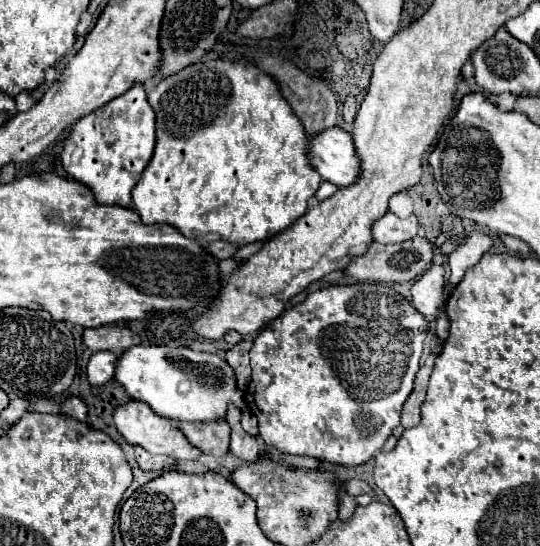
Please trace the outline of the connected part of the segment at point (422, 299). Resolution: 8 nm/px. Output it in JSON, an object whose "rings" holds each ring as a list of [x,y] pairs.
{"rings":[[[432,265],[418,281],[412,285],[412,305],[428,319],[436,321],[440,307],[446,307],[444,293],[444,267]]]}

